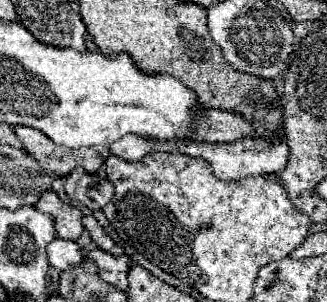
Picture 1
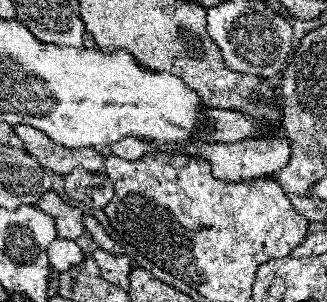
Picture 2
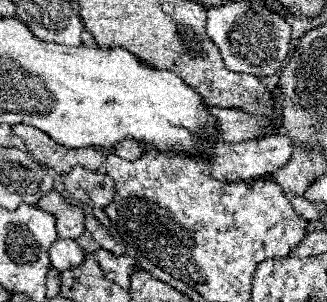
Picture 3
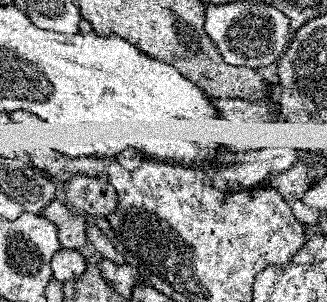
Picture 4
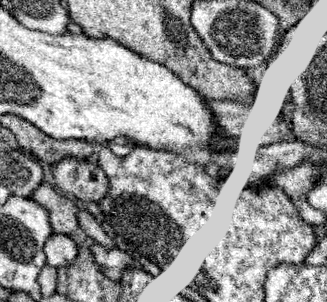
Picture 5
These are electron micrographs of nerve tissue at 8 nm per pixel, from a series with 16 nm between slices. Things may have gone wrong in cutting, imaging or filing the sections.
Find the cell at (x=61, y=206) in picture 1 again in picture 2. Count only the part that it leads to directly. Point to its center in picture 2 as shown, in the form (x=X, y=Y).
(x=70, y=220)

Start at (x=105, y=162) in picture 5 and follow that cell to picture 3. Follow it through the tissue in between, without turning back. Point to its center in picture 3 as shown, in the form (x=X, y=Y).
(x=210, y=234)

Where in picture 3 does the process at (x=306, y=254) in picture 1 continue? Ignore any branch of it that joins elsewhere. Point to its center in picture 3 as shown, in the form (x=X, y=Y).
(x=317, y=242)

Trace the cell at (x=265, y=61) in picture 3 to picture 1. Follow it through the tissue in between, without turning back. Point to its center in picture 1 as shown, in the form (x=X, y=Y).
(x=254, y=38)

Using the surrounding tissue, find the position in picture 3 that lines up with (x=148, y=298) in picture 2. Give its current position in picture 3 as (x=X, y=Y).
(x=148, y=298)

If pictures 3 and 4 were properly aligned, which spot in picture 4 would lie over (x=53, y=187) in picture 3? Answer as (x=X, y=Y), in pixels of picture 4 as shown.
(x=54, y=196)

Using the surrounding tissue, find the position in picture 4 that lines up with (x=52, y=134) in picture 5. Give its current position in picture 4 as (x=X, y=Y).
(x=65, y=152)

